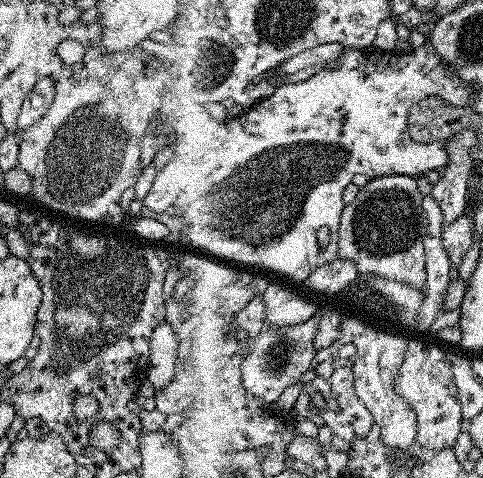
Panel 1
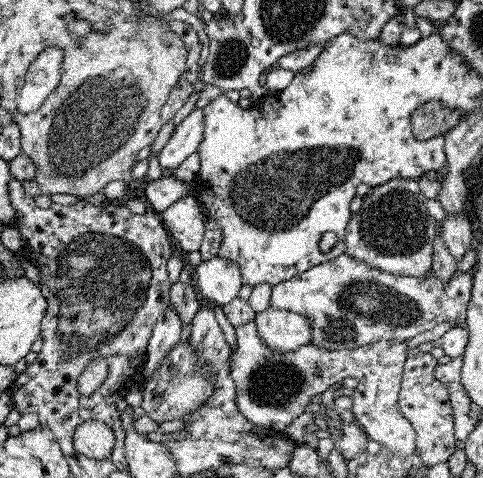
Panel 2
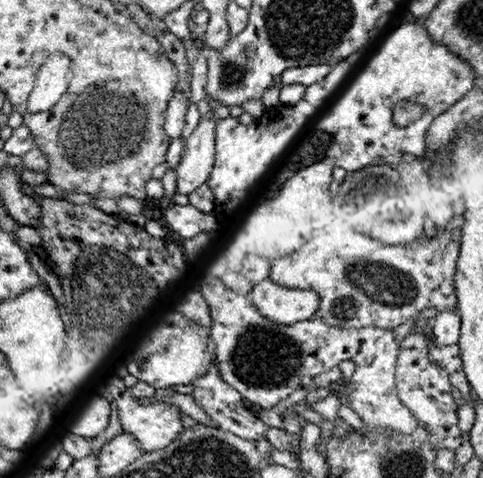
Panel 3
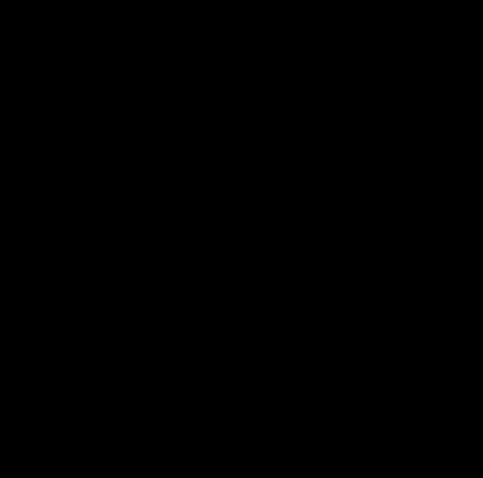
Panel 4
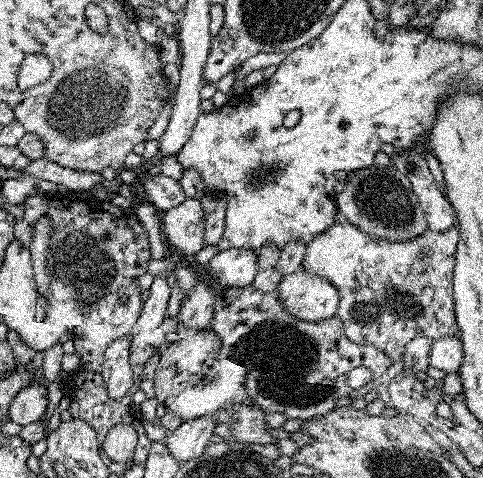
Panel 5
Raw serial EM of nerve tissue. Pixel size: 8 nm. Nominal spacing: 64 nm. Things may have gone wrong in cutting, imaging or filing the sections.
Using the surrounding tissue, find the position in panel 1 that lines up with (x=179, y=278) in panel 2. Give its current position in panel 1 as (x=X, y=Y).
(x=176, y=284)

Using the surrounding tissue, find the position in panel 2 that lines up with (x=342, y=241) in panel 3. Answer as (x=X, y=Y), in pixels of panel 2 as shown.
(x=347, y=269)

